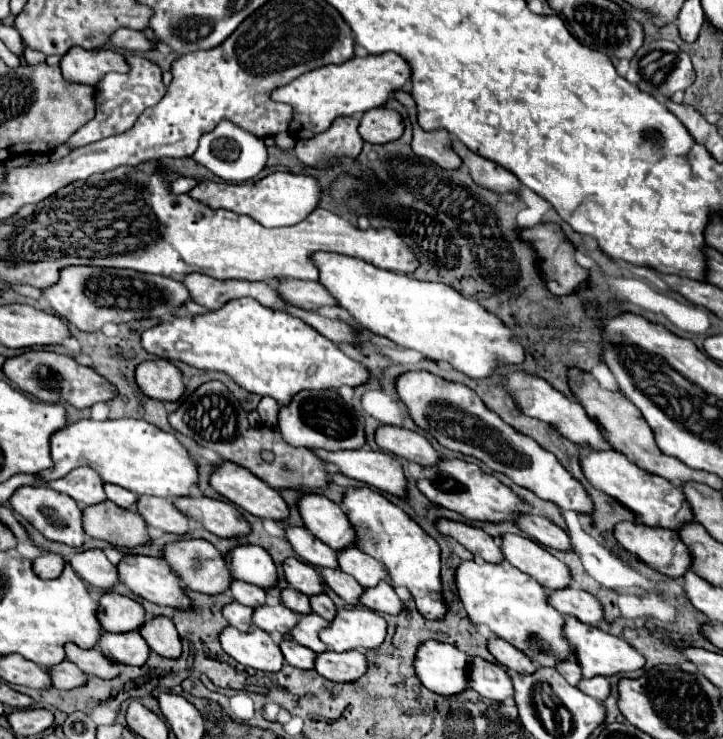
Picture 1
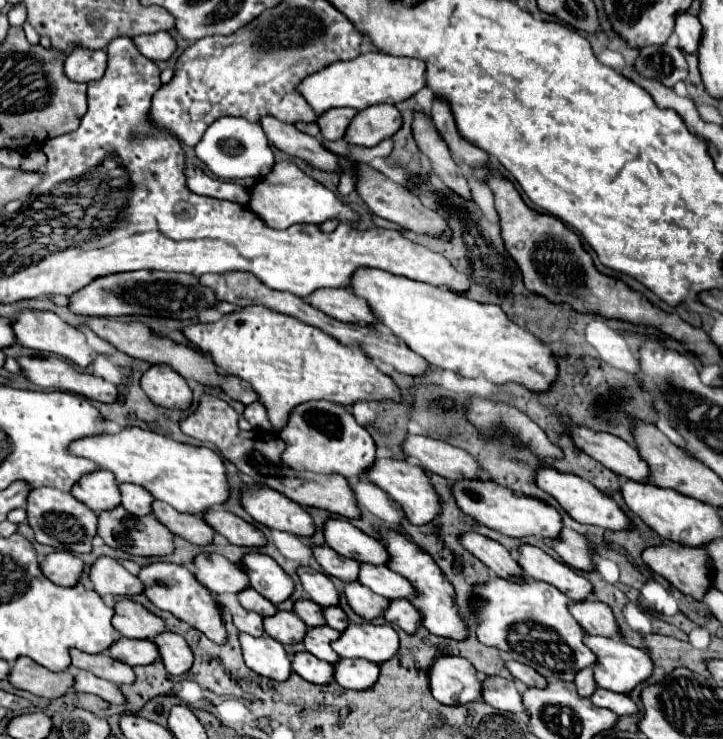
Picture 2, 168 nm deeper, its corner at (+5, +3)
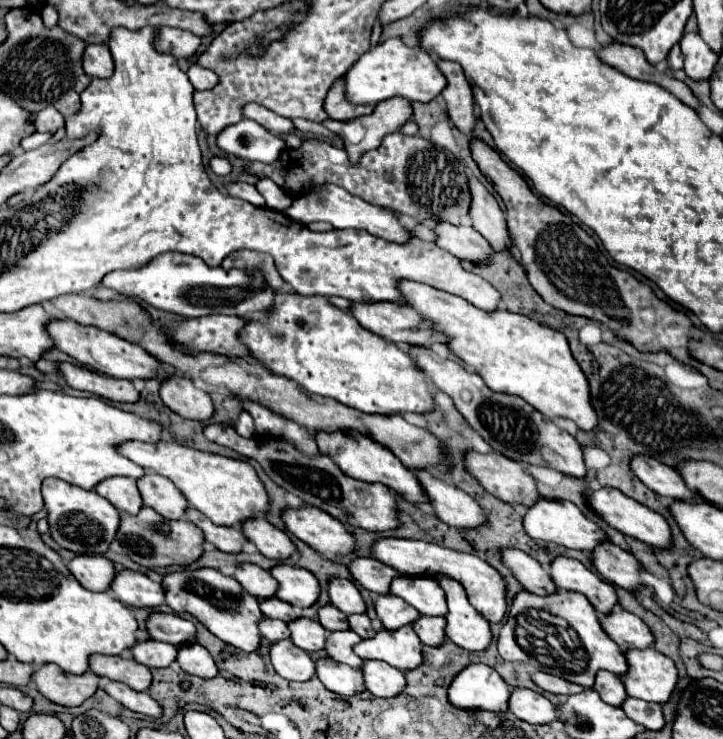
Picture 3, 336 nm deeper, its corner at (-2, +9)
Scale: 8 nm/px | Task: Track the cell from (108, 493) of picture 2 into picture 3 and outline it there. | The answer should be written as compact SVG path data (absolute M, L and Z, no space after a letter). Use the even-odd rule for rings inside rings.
M109 477L103 479L95 491L105 497L117 511L137 513L143 505L139 489L131 477Z

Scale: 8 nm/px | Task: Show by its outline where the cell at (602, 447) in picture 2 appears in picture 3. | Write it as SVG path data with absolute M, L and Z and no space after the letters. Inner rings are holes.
M635 455L631 457L631 471L635 477L639 477L651 491L655 491L661 497L669 499L683 499L683 501L695 501L697 495L693 495L679 473L647 455Z

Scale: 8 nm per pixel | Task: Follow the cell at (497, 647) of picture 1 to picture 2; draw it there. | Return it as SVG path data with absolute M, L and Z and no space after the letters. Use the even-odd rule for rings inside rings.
M508 661L506 669L514 675L514 679L520 679L528 687L546 687L548 685L548 681L540 673L532 671L532 667L528 667L528 665L522 665L522 663L516 663L516 661Z

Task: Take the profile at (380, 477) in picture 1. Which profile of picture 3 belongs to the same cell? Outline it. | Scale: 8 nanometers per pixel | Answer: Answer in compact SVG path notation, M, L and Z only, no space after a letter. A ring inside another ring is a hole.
M413 469L413 473L425 489L433 513L439 521L463 529L479 527L485 521L481 507L459 487L445 483L425 469Z

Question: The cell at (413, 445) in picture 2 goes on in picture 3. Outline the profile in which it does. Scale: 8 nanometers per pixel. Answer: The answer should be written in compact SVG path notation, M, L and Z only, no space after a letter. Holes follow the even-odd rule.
M465 453L465 469L475 477L491 495L511 505L533 505L541 499L533 477L523 471L515 461L499 453Z

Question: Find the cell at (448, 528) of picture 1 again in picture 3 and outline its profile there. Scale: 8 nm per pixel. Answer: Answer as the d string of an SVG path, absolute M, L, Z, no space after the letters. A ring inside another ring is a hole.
M511 547L501 549L501 561L525 589L531 589L531 593L547 595L555 591L555 583L549 573L525 551Z

